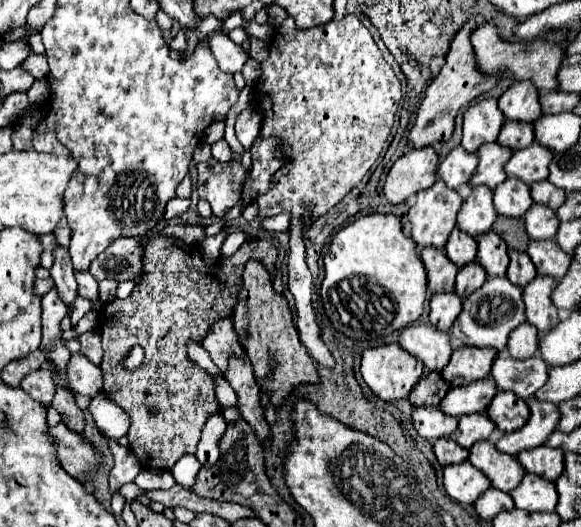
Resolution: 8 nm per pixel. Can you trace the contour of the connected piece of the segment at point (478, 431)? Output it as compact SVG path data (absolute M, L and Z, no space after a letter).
M468 414L458 420L458 430L454 432L454 440L462 448L472 448L472 444L488 440L490 434L496 430L492 420L488 420L488 414Z

